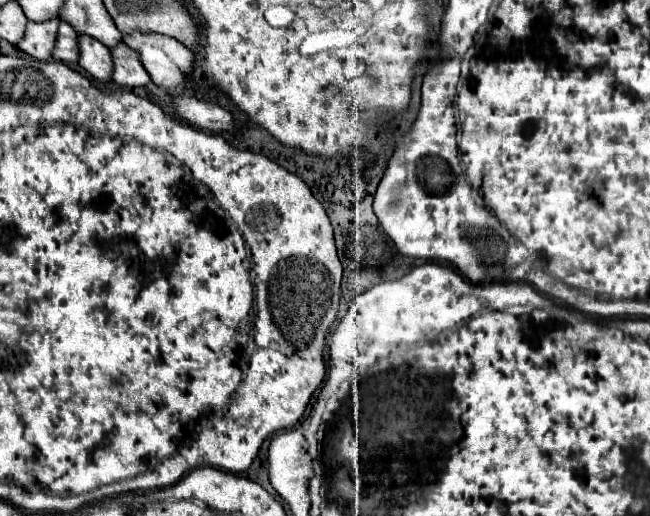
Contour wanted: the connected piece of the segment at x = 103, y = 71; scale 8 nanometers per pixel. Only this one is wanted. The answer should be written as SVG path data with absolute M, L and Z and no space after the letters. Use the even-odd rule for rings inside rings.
M80 34L78 50L80 50L78 64L86 72L90 72L100 82L112 82L112 56L110 56L110 50L104 48L104 44L100 40Z

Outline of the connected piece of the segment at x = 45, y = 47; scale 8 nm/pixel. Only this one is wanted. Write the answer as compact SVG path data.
M50 18L48 22L28 22L24 38L18 42L18 48L36 60L48 60L56 42L58 24L60 18Z

